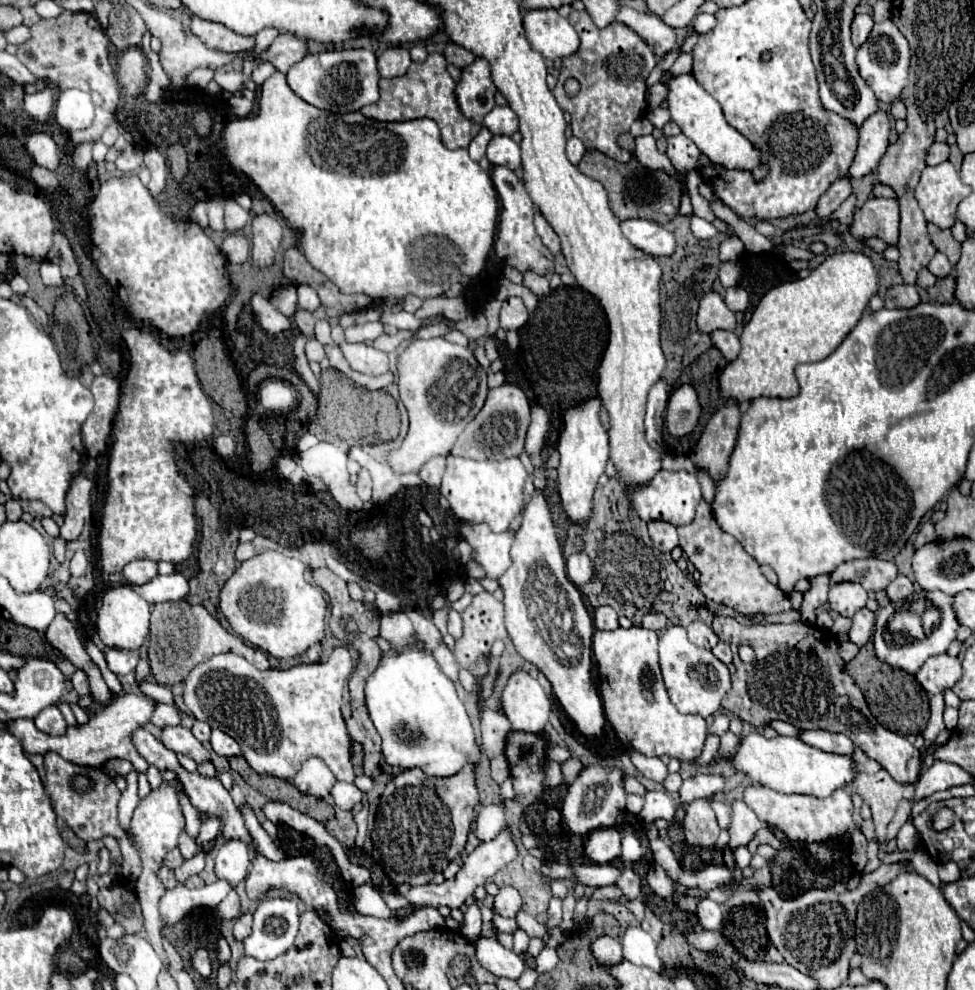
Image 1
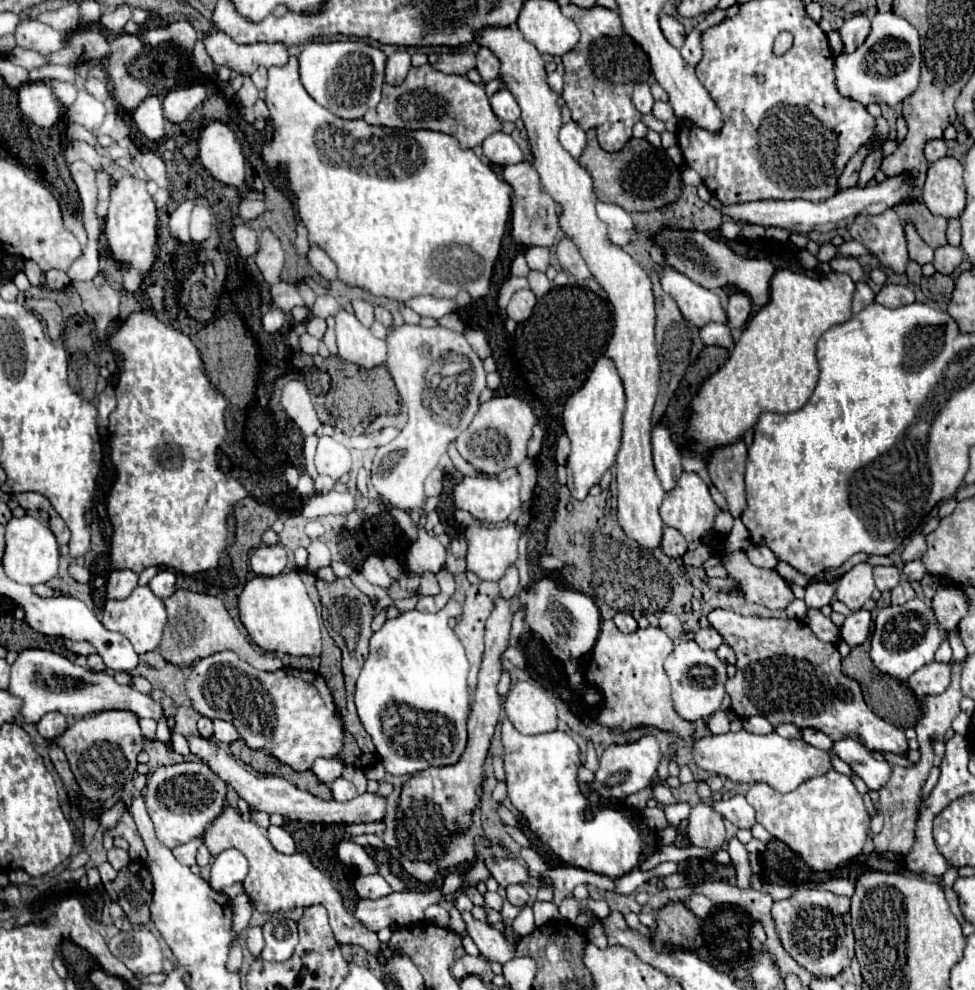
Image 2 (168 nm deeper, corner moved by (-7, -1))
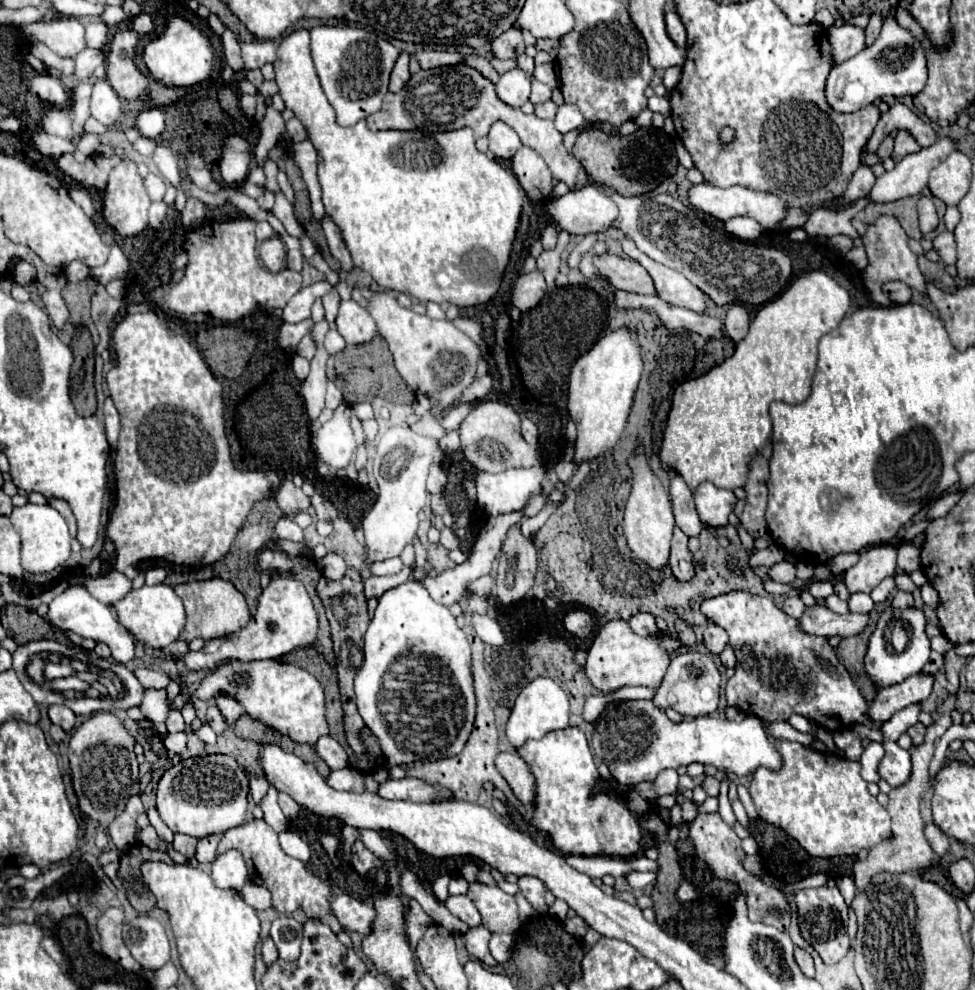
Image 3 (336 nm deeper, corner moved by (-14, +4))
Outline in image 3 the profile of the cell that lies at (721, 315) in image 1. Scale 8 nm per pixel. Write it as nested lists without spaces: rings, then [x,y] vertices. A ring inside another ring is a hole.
[[[622,238],[622,250],[648,270],[648,274],[656,284],[658,296],[666,304],[688,308],[692,312],[704,312],[712,304],[712,300],[708,300],[708,296],[704,296],[704,292],[700,292],[700,288],[696,288],[684,274],[644,256],[644,252],[640,252],[630,238]]]

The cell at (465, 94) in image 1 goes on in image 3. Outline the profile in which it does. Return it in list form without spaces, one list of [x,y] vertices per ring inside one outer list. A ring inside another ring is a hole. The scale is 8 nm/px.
[[[512,26],[510,30],[502,32],[498,38],[494,38],[492,42],[492,54],[500,60],[516,60],[520,54],[524,54],[524,42],[522,42],[522,34],[516,26]]]

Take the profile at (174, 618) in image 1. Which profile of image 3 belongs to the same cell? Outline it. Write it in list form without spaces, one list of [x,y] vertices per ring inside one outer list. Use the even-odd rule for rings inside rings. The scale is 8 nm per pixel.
[[[212,578],[204,582],[186,582],[176,586],[174,592],[182,598],[184,610],[186,610],[186,626],[180,632],[180,640],[184,642],[190,642],[194,638],[202,638],[204,642],[208,642],[220,636],[228,636],[244,628],[250,620],[250,612],[244,596],[226,580]]]

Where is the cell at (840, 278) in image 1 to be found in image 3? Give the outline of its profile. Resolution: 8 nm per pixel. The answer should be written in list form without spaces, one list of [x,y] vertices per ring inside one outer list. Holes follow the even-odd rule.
[[[820,270],[800,272],[776,300],[760,308],[760,312],[750,324],[750,332],[742,342],[736,344],[736,352],[728,360],[724,360],[718,368],[712,368],[704,376],[688,380],[676,388],[660,448],[662,466],[674,468],[686,480],[690,490],[694,490],[700,482],[706,480],[726,490],[744,486],[750,456],[760,452],[760,448],[772,434],[768,416],[770,404],[778,400],[786,404],[802,404],[810,396],[812,376],[816,374],[818,362],[818,340],[840,324],[848,308],[848,292],[838,286],[830,276]]]

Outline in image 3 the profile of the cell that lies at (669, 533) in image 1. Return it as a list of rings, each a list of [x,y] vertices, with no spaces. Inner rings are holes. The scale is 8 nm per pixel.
[[[674,528],[670,566],[678,580],[690,580],[694,576],[694,558],[688,550],[688,536],[680,528]]]

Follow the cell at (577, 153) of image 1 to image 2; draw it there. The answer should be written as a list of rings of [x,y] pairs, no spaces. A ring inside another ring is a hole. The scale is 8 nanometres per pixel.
[[[575,121],[563,123],[561,129],[559,129],[559,141],[561,141],[561,145],[563,145],[575,159],[579,159],[579,155],[581,155],[583,149],[585,149],[585,131],[583,131]]]

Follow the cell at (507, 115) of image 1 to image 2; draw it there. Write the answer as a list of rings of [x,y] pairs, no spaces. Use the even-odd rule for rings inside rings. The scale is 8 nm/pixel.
[[[505,85],[491,97],[491,107],[501,121],[517,121],[521,117],[519,103]]]

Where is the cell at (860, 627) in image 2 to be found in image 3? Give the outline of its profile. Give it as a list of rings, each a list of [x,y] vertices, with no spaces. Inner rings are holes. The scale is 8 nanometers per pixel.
[[[814,606],[814,608],[806,608],[804,616],[800,618],[800,628],[808,634],[814,636],[856,636],[860,632],[864,632],[868,624],[868,614],[834,614],[832,610],[824,608],[824,606]]]

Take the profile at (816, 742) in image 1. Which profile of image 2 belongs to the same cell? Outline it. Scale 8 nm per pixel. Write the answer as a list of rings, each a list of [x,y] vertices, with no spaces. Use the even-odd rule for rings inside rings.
[[[853,739],[835,741],[833,753],[837,753],[863,781],[869,789],[881,789],[891,775],[891,765],[883,761],[875,761],[871,753]]]

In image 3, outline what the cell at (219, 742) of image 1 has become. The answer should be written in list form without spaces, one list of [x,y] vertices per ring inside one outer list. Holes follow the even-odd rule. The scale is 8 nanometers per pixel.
[[[218,696],[216,706],[220,708],[222,716],[228,720],[228,726],[234,726],[236,720],[244,714],[244,708],[232,696]]]

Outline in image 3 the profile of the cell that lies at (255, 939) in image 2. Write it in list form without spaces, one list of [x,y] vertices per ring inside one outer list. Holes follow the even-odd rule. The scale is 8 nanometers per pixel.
[[[266,938],[262,942],[262,958],[264,958],[266,966],[270,966],[278,958],[278,950],[276,950],[276,946],[274,946],[274,942],[270,938]]]

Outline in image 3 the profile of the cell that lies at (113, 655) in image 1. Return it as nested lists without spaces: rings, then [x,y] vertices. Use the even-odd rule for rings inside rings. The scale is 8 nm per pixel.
[[[72,586],[64,594],[56,596],[50,602],[50,606],[48,606],[46,620],[52,626],[60,628],[60,630],[70,630],[70,632],[76,632],[82,638],[92,638],[96,642],[108,644],[108,648],[112,652],[112,658],[116,662],[120,662],[120,664],[128,664],[134,658],[136,644],[134,644],[134,638],[130,636],[130,632],[116,622],[112,608],[106,606],[106,604],[102,604],[100,600],[96,600],[84,586]]]

